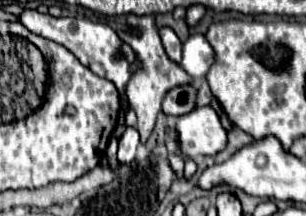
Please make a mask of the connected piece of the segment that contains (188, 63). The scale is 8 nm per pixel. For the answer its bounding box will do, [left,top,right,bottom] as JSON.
[180,36,212,78]

